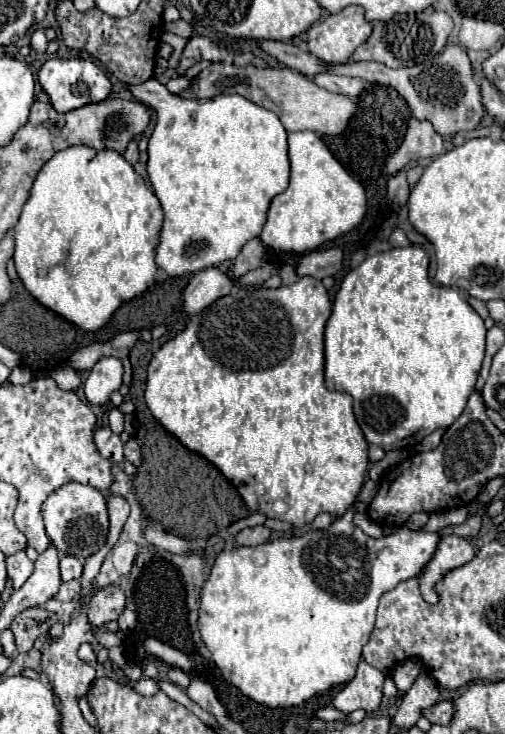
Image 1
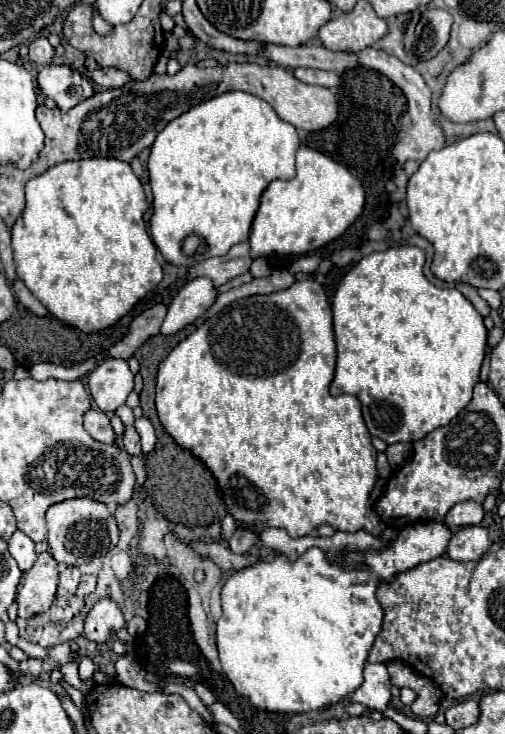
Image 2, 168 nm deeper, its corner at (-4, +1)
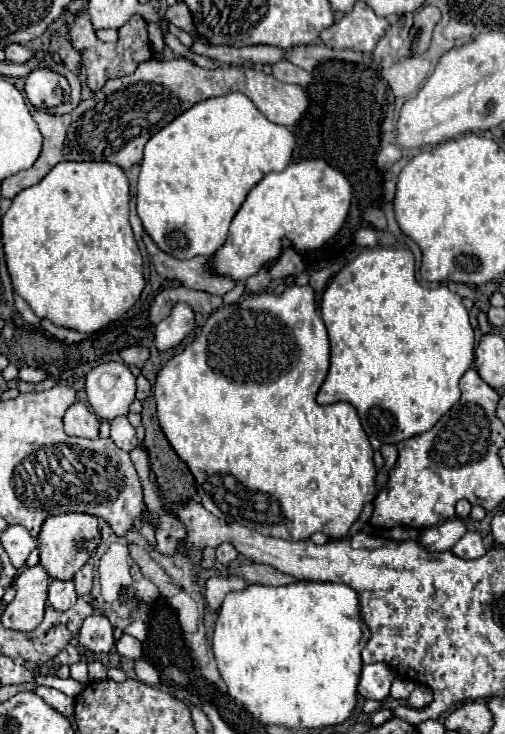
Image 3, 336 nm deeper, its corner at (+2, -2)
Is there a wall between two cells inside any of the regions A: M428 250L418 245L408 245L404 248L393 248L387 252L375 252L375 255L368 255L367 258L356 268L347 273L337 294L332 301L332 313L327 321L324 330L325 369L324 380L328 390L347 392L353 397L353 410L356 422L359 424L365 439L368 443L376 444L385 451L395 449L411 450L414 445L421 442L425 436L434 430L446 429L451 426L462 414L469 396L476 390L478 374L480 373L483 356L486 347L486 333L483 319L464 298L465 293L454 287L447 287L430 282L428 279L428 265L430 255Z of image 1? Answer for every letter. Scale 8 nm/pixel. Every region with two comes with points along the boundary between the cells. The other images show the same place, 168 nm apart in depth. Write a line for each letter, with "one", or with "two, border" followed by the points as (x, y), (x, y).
A: one

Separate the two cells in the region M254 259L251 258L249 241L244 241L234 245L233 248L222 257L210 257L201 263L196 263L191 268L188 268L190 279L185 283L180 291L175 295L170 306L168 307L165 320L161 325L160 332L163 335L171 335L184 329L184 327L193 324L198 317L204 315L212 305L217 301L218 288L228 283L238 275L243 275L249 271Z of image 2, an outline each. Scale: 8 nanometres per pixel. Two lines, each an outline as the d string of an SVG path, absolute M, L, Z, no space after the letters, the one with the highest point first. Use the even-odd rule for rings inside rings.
M249 241L234 245L222 257L210 257L201 263L188 268L190 278L203 276L213 280L215 288L220 288L238 275L249 271L254 259L251 258Z
M209 277L190 278L170 303L160 332L169 336L193 324L217 301L219 295L218 288Z

